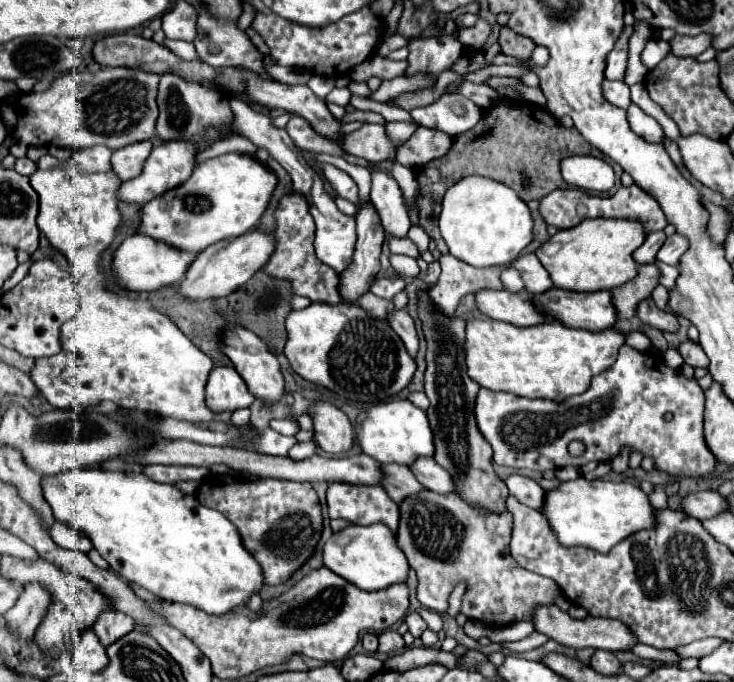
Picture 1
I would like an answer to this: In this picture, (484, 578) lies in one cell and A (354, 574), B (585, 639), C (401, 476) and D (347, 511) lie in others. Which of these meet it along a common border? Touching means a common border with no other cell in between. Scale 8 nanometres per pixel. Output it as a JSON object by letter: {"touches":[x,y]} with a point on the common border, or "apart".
{"A":{"touches":[402,551]},"B":{"touches":[536,606]},"C":{"touches":[411,494]},"D":{"touches":[398,519]}}

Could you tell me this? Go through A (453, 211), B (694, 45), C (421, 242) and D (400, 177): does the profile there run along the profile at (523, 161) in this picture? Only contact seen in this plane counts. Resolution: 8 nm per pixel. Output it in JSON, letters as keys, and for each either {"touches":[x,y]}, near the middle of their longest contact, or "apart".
{"A":{"touches":[457,182]},"B":"apart","C":{"touches":[425,232]},"D":{"touches":[417,197]}}

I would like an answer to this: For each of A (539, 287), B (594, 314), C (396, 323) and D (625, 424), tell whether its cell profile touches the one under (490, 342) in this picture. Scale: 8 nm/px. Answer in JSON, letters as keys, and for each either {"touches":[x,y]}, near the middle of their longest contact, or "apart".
{"A":"apart","B":{"touches":[579,328]},"C":"apart","D":{"touches":[590,380]}}

